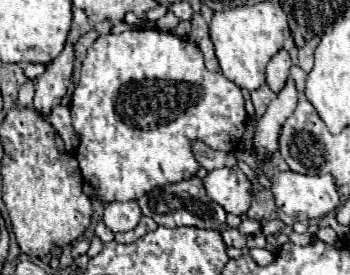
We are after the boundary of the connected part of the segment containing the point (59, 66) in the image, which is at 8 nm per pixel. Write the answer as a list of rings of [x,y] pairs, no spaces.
[[[68,45],[52,63],[48,63],[46,73],[36,79],[36,95],[32,109],[38,111],[42,117],[48,117],[52,109],[60,103],[66,95],[68,83],[72,79],[72,65],[74,65],[74,47]]]

